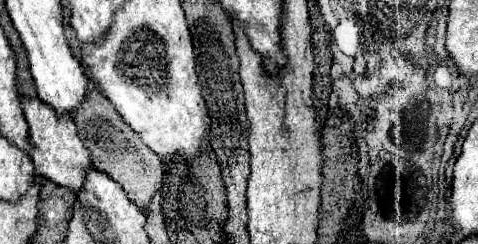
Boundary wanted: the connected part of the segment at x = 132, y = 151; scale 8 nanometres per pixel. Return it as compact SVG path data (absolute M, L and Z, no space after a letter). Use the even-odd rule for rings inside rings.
M91 88L87 94L87 100L83 100L83 104L79 106L79 112L75 112L75 116L71 116L79 138L83 140L85 148L89 150L91 162L97 170L107 172L117 184L123 186L123 190L127 192L127 196L131 196L131 200L145 212L153 192L161 186L161 178L163 178L163 164L159 160L159 156L143 144L143 140L139 138L137 132L133 132L123 118L117 114L117 110L113 108L113 104L97 90Z

